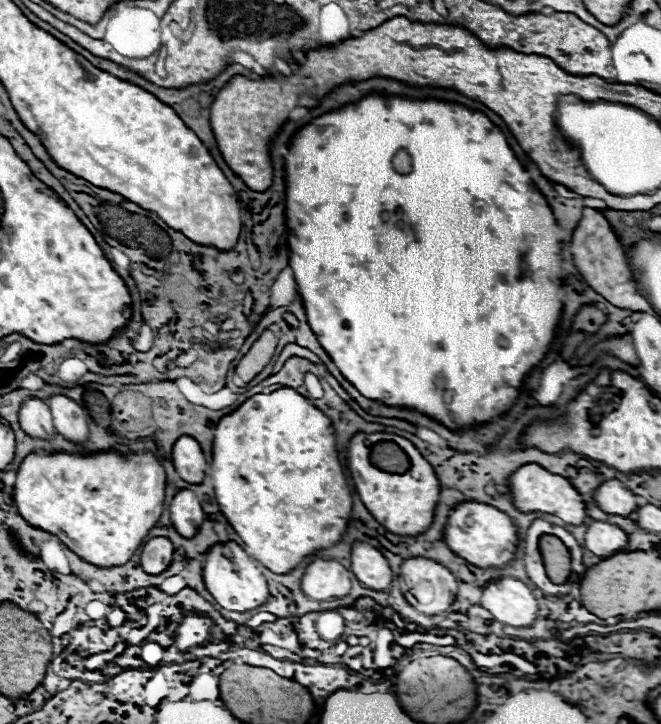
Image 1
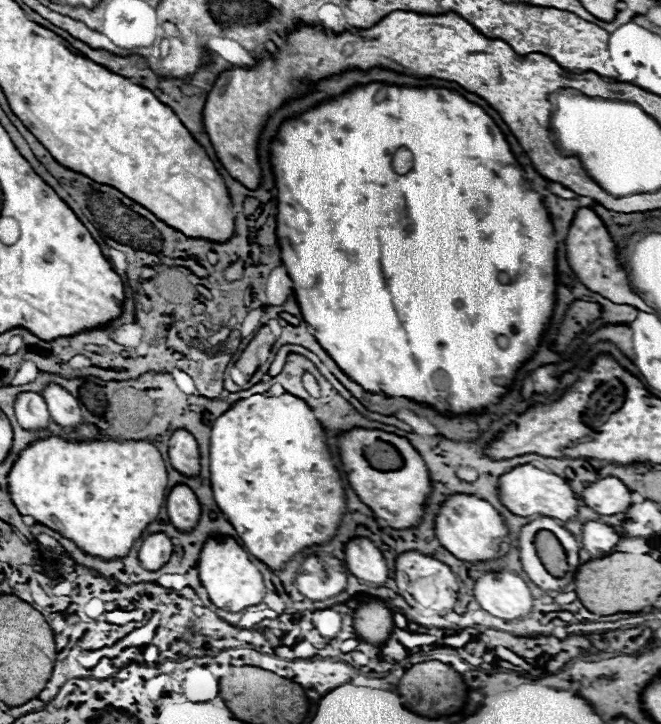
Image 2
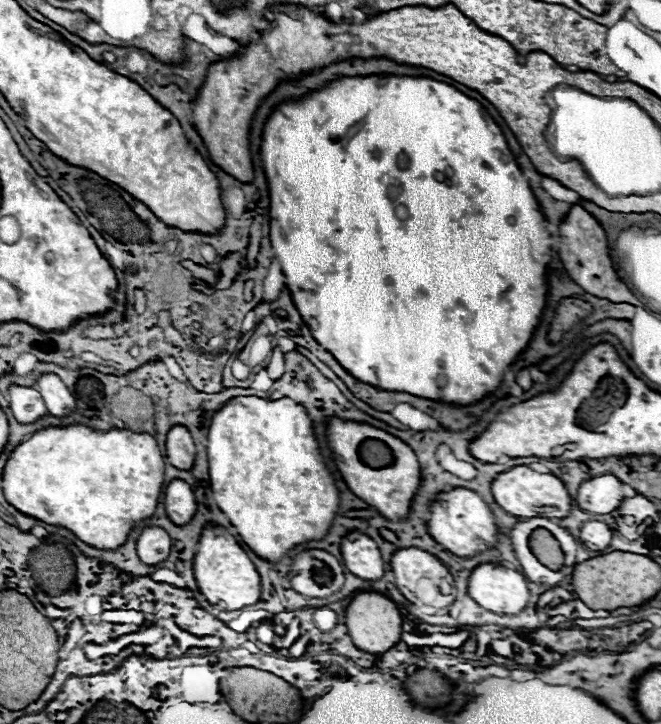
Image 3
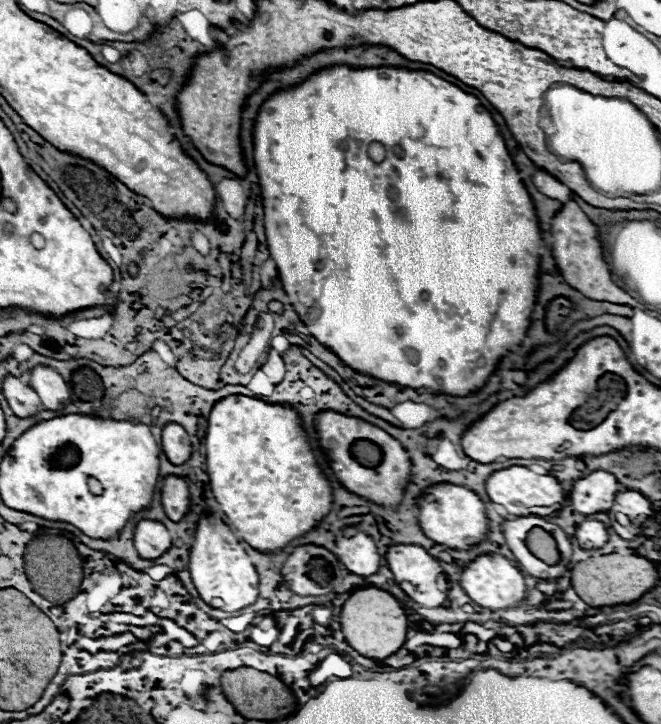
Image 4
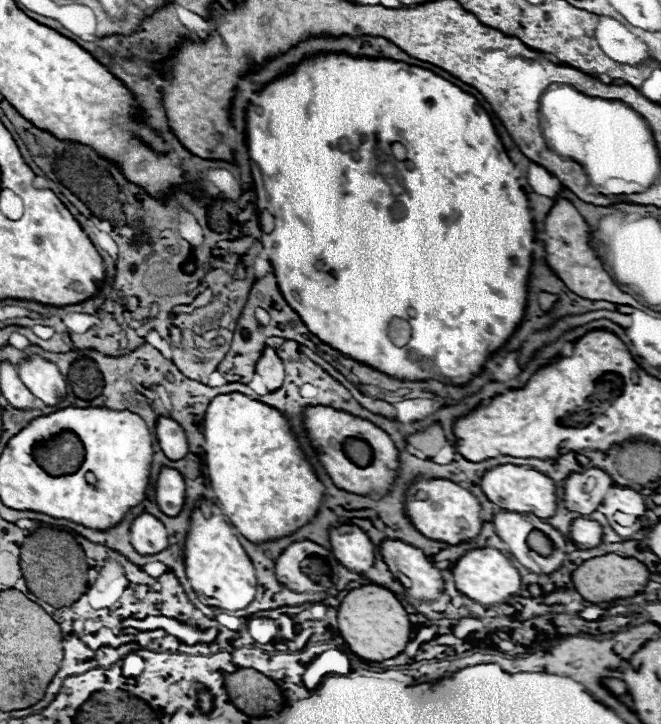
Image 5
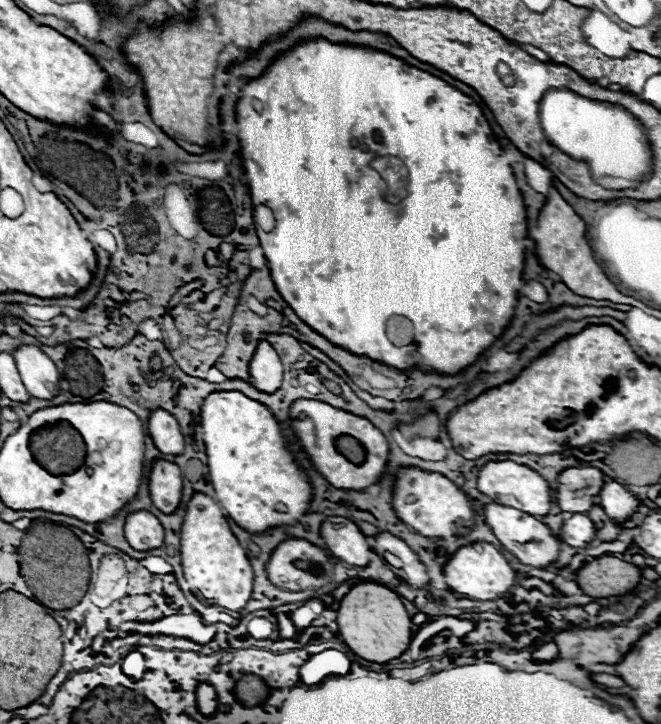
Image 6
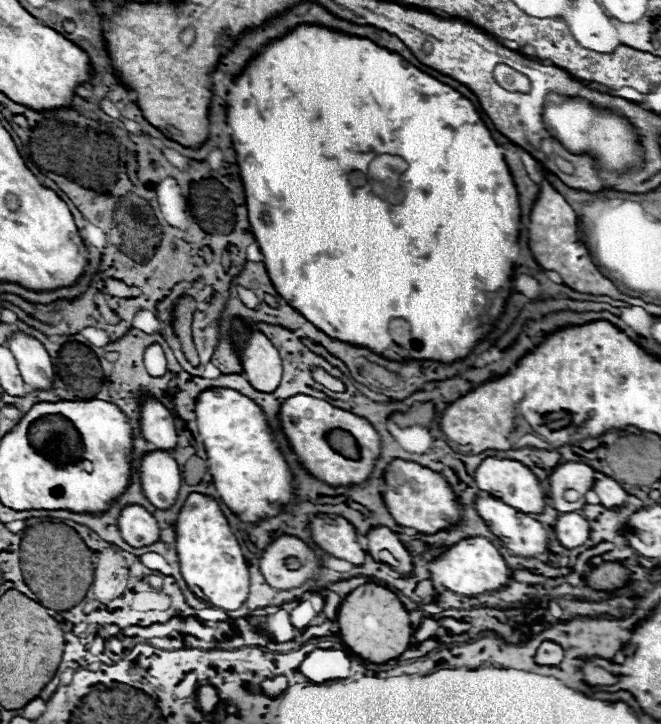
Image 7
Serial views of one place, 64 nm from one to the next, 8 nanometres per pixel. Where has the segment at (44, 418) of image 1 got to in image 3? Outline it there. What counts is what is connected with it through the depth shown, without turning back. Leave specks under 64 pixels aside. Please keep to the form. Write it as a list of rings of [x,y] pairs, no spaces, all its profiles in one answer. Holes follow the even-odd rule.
[[[10,386],[10,408],[20,424],[32,424],[48,416],[46,404],[38,390],[24,386]]]

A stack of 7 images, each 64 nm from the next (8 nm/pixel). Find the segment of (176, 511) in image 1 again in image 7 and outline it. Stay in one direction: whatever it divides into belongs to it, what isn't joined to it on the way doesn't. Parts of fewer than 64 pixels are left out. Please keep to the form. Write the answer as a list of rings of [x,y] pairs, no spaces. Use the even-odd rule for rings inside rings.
[[[156,450],[142,456],[140,466],[140,482],[146,498],[160,510],[168,510],[174,506],[180,492],[180,468],[168,452]]]

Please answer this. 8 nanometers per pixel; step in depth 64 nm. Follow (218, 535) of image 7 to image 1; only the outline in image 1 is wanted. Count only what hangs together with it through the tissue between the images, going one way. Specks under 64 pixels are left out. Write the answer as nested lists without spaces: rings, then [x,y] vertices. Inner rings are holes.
[[[226,542],[226,544],[214,546],[208,552],[208,558],[204,564],[204,584],[208,586],[208,592],[214,596],[214,600],[222,608],[234,610],[234,612],[254,610],[270,598],[266,578],[256,568],[256,564],[250,560],[250,556],[236,542]]]

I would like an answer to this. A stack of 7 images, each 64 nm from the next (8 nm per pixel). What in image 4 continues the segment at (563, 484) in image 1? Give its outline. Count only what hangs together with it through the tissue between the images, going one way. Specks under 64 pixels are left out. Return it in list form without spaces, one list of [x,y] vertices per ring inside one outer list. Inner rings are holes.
[[[510,466],[510,468],[498,470],[488,478],[486,492],[492,498],[492,502],[502,504],[514,516],[530,516],[530,514],[548,516],[552,512],[556,512],[558,516],[558,512],[566,506],[566,494],[560,482],[550,474],[536,474],[526,466]]]

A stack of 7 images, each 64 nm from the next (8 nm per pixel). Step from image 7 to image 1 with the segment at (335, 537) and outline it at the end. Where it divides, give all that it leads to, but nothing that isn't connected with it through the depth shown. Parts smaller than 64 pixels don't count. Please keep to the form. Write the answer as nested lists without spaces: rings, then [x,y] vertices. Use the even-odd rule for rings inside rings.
[[[358,542],[352,548],[352,572],[362,586],[378,592],[386,592],[394,580],[392,568],[382,552],[364,542]]]

